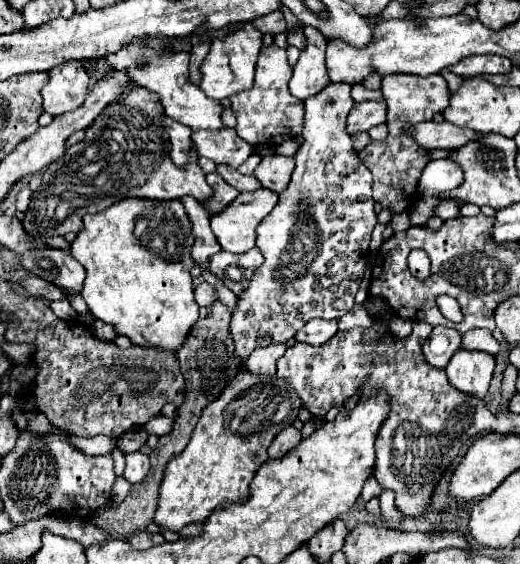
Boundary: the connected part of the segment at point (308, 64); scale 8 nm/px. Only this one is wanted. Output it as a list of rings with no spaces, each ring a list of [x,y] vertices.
[[[312,26],[304,28],[308,46],[306,50],[300,52],[300,60],[294,66],[294,76],[290,80],[290,92],[298,100],[306,100],[328,86],[330,78],[326,76],[326,64],[324,64],[324,50],[326,50],[326,40],[322,32],[318,32]]]

